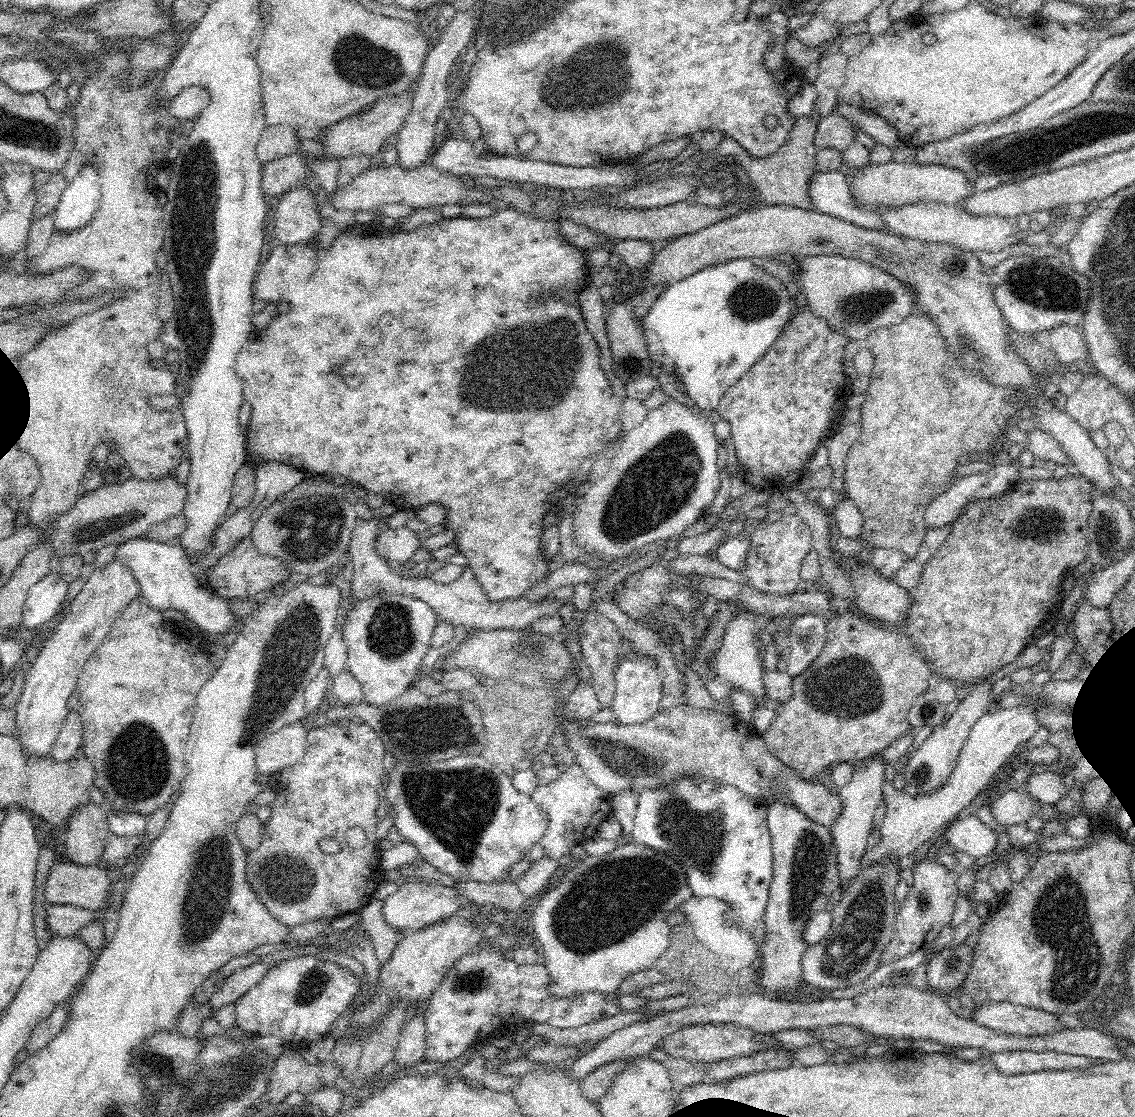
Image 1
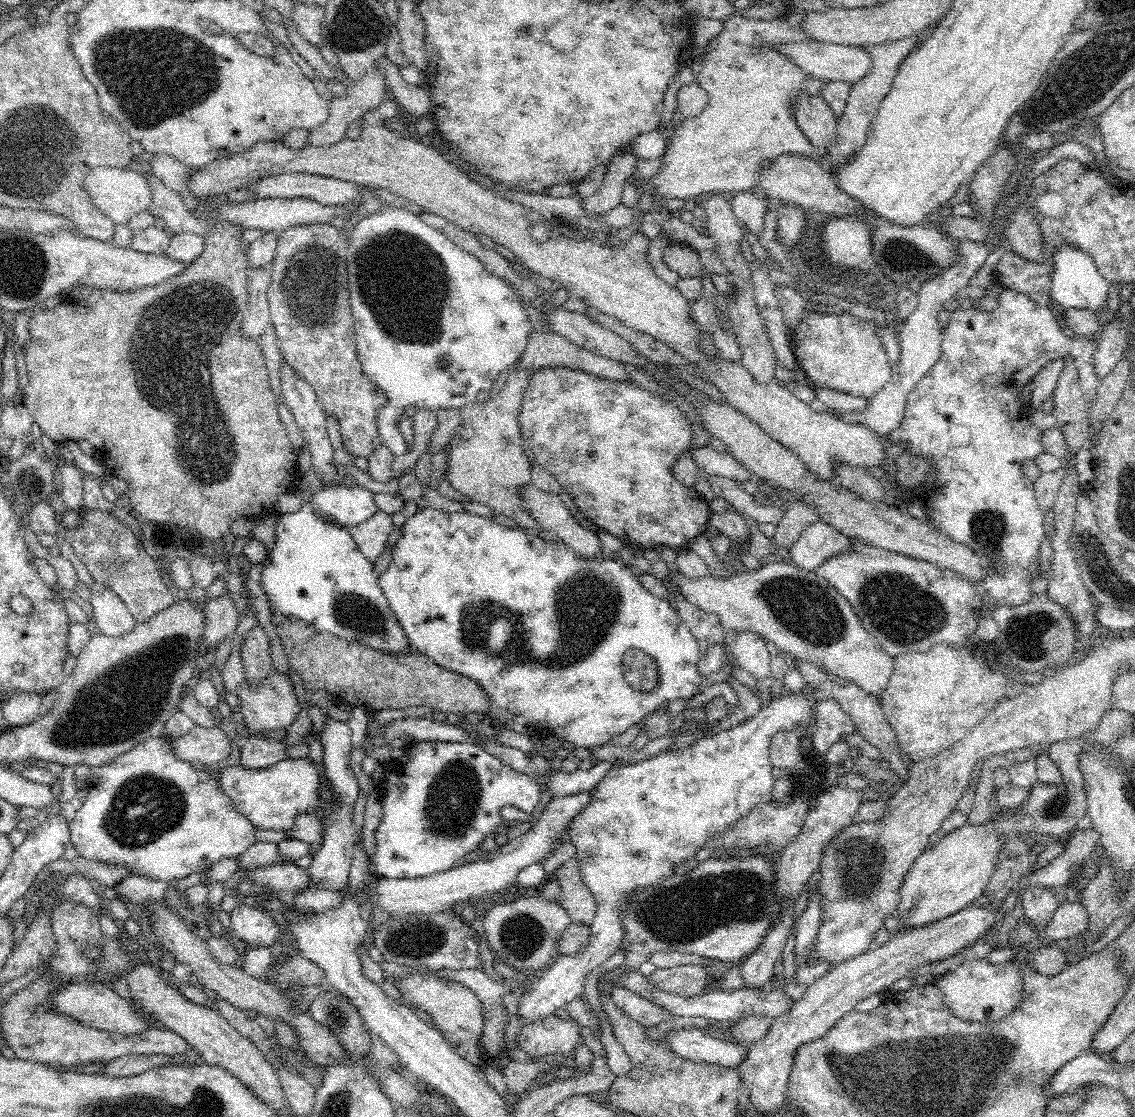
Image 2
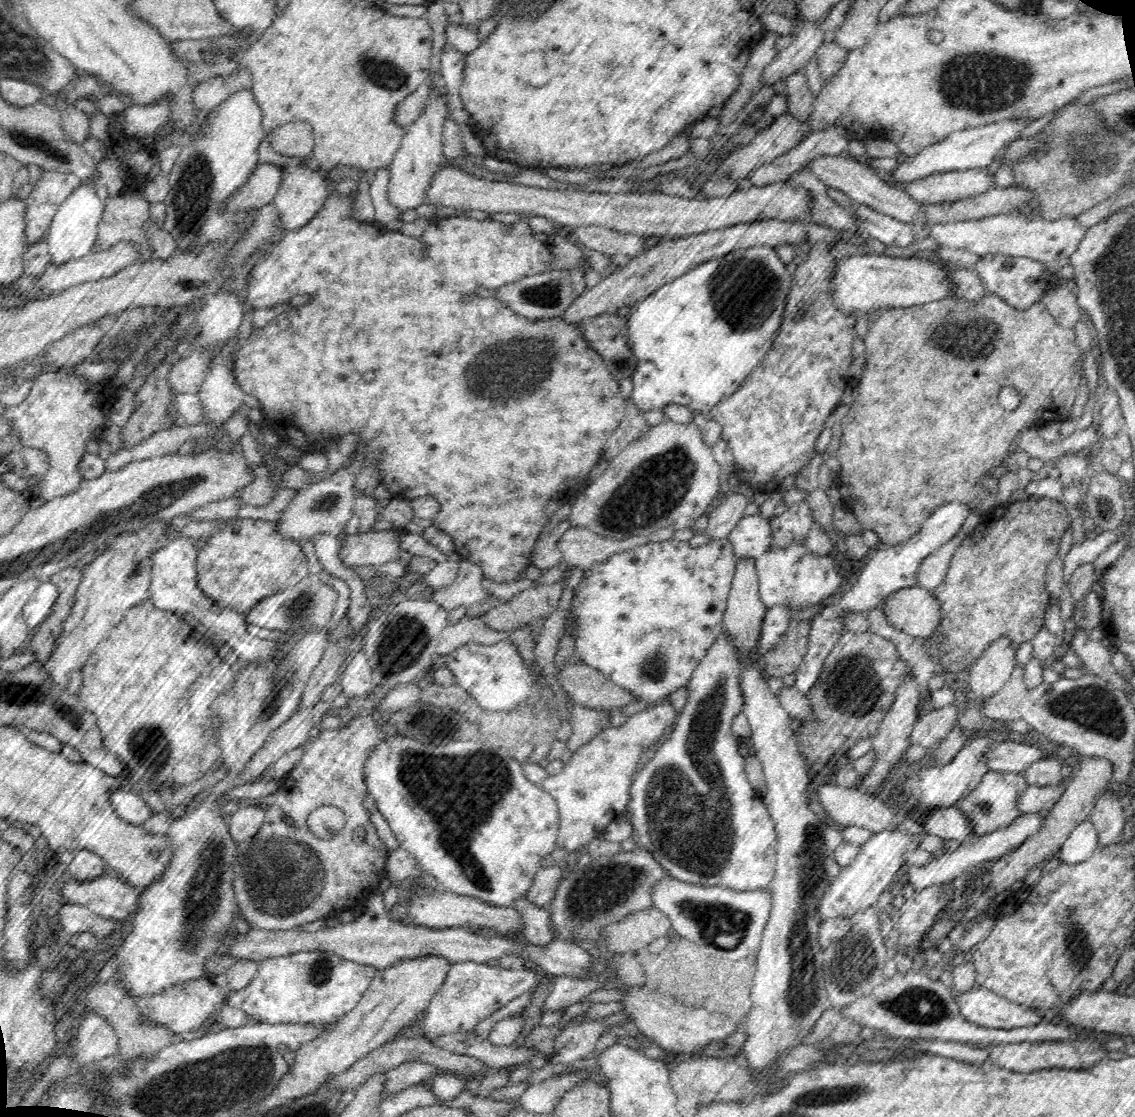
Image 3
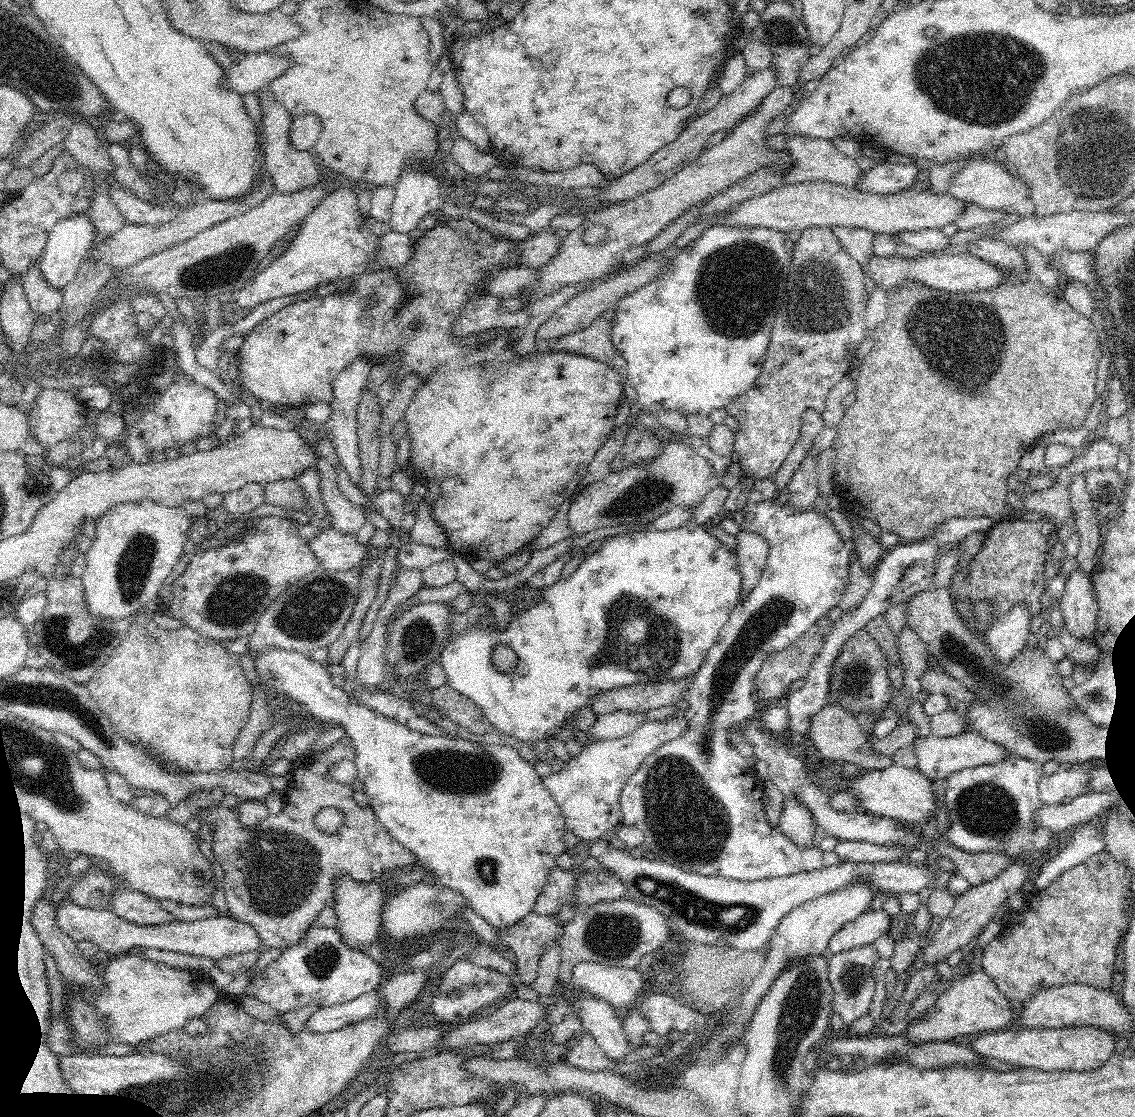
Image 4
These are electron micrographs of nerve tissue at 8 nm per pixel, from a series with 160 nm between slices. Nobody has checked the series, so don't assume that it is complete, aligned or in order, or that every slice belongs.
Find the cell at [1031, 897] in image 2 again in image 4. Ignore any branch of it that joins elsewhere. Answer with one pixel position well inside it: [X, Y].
[92, 890]

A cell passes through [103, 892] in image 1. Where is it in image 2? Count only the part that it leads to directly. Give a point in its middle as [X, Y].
[765, 1076]

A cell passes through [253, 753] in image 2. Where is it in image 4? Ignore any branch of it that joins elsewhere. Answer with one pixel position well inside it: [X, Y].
[836, 736]

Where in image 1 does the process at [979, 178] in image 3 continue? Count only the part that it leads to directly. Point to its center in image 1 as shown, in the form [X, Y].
[891, 185]

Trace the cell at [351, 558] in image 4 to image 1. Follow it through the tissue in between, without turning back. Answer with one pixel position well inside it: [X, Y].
[400, 544]

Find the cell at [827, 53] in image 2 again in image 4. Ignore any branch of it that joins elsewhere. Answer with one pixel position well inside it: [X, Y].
[257, 69]

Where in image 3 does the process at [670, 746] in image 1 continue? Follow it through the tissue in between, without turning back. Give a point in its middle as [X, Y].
[845, 806]

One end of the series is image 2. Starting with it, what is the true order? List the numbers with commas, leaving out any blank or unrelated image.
2, 4, 3, 1

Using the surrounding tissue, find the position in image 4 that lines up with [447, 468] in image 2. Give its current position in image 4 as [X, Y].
[687, 468]

